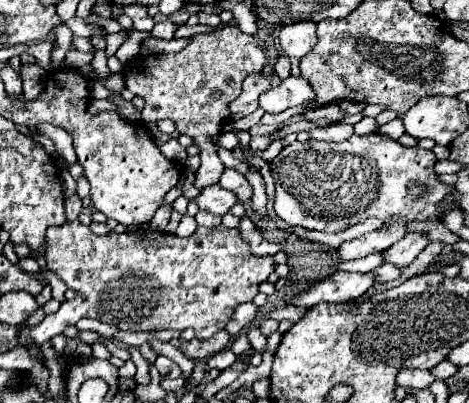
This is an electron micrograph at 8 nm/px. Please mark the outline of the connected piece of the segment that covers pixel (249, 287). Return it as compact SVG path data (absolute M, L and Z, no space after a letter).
M76 219L62 227L50 227L50 231L46 231L46 239L48 267L66 283L66 287L76 291L76 297L72 301L64 301L54 315L46 315L40 325L32 329L22 327L18 337L22 345L42 345L54 335L64 333L66 325L74 325L82 317L98 319L102 323L116 325L120 331L134 333L150 331L150 325L168 325L168 329L178 331L192 327L198 339L208 339L210 335L226 327L236 305L248 303L258 295L258 285L266 281L274 271L274 257L256 257L250 251L248 241L240 237L240 231L228 229L224 225L218 225L214 229L198 227L192 237L180 239L178 235L168 235L152 229L136 229L122 235L94 235L86 225Z

